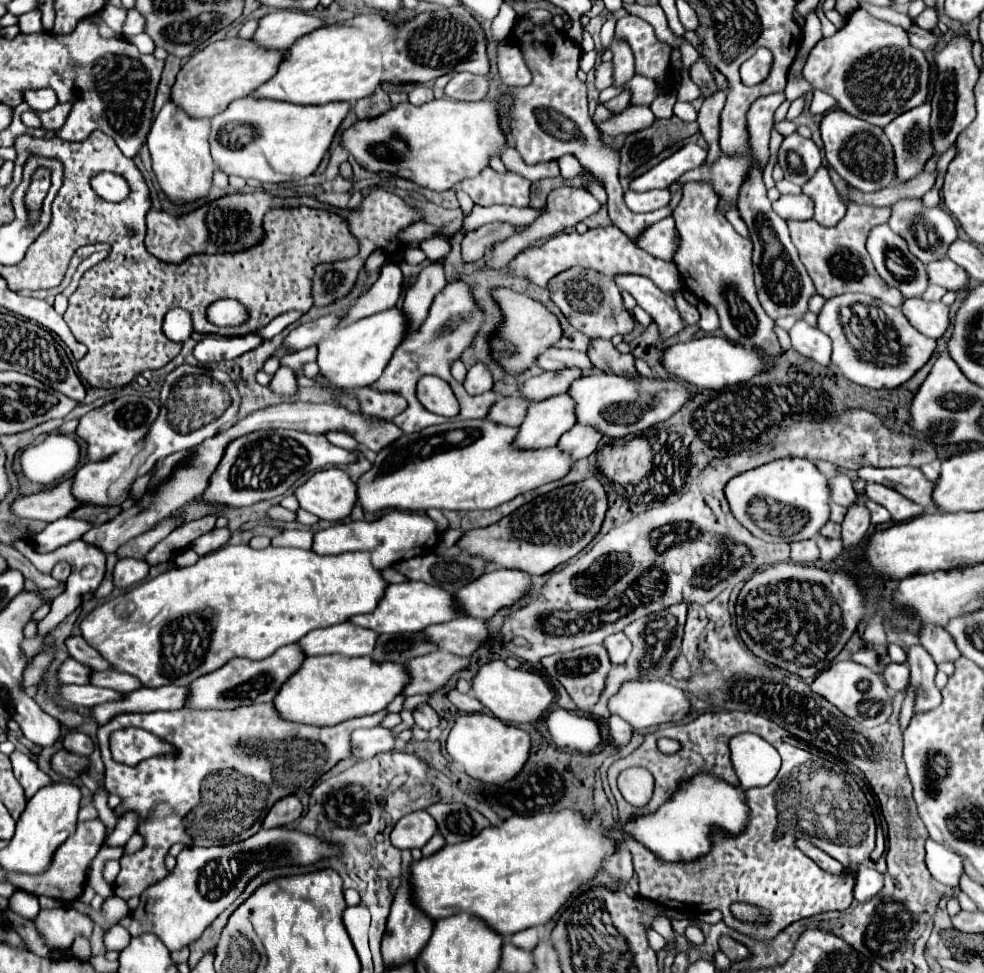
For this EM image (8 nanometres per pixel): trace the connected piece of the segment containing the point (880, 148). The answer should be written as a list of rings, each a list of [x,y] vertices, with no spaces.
[[[840,108],[830,110],[820,124],[824,152],[834,166],[834,170],[854,188],[862,192],[876,192],[890,186],[896,180],[896,164],[894,164],[894,150],[890,140],[886,138],[884,130],[872,126]]]

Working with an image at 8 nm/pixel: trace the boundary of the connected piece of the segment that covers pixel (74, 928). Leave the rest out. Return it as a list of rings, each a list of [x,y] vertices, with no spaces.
[[[52,908],[52,910],[40,910],[34,918],[34,926],[44,938],[46,946],[66,950],[72,946],[74,938],[78,934],[90,936],[94,922],[74,908]]]

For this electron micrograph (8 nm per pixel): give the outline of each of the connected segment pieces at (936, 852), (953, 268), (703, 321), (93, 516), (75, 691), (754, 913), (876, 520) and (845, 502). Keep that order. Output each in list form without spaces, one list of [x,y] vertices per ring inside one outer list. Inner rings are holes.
[[[934,840],[926,842],[926,866],[938,882],[950,888],[956,888],[960,884],[960,876],[964,874],[962,858]]]
[[[948,258],[928,264],[926,270],[928,270],[930,284],[938,284],[946,290],[958,292],[958,290],[966,288],[966,284],[968,284],[968,274],[964,272],[964,268],[960,268],[958,264],[954,264]]]
[[[700,302],[698,304],[698,310],[700,310],[700,328],[704,330],[704,332],[716,332],[718,328],[720,328],[720,324],[718,324],[718,314],[716,314],[716,310],[710,306],[710,304],[706,304],[706,302]]]
[[[78,506],[76,510],[72,510],[72,518],[80,518],[80,520],[86,520],[86,522],[92,522],[92,524],[102,524],[102,522],[108,522],[112,520],[116,514],[120,512],[120,508],[88,508],[88,506]]]
[[[62,684],[58,686],[58,696],[68,702],[68,704],[74,704],[74,706],[96,706],[96,704],[102,704],[102,702],[110,702],[110,700],[118,700],[122,694],[118,692],[112,692],[112,690],[106,690],[106,688],[98,688],[98,686],[90,686],[90,684],[84,684],[84,686],[76,686],[76,684]]]
[[[738,904],[738,906],[732,906],[732,912],[734,912],[738,918],[742,918],[742,920],[752,920],[752,918],[756,918],[756,922],[758,922],[758,910],[756,910],[756,908]]]
[[[870,500],[868,502],[868,508],[872,512],[872,524],[882,524],[882,522],[890,522],[892,520],[890,512],[884,506],[880,506],[880,504],[876,504],[876,502]]]
[[[844,472],[834,476],[828,482],[828,486],[830,486],[830,498],[832,498],[832,502],[842,504],[842,506],[850,506],[856,500],[856,492],[852,488],[852,480]]]

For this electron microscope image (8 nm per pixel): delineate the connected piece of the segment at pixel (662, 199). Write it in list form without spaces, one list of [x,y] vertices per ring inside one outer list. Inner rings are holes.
[[[648,190],[648,192],[624,192],[624,202],[632,212],[652,212],[670,202],[668,190]]]

